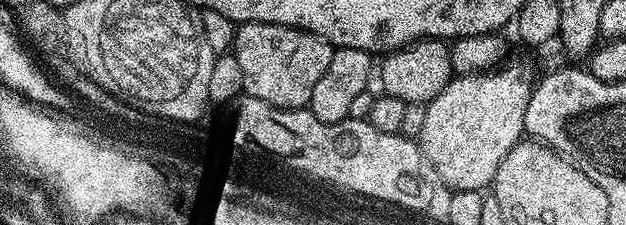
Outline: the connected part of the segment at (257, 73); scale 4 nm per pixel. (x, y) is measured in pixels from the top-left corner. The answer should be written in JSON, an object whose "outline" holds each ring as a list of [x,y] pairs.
{"outline":[[[246,21],[237,28],[230,53],[238,59],[238,67],[242,67],[247,96],[262,99],[276,109],[303,109],[330,64],[333,48],[326,38],[309,29]]]}

